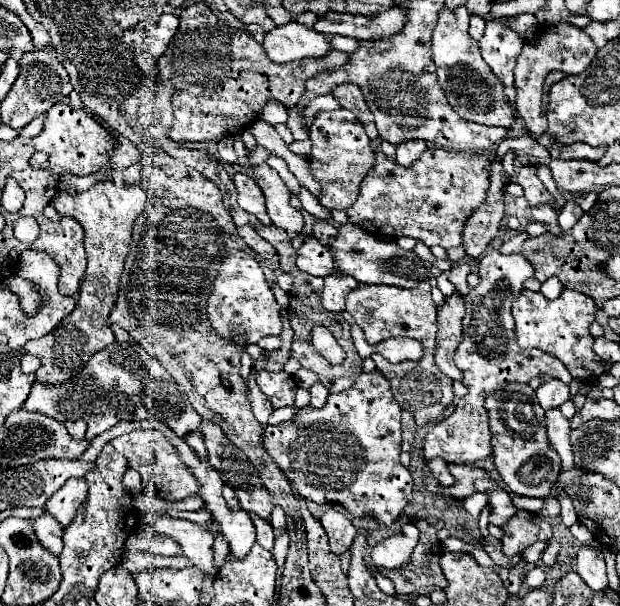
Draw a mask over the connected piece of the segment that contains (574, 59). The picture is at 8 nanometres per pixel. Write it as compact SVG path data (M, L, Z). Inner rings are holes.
M558 22L556 34L542 34L538 42L526 42L524 50L516 62L516 94L518 94L518 114L526 124L526 132L534 138L548 130L548 122L542 110L542 92L544 92L544 78L552 70L560 70L564 74L580 74L596 56L594 42L576 26Z

